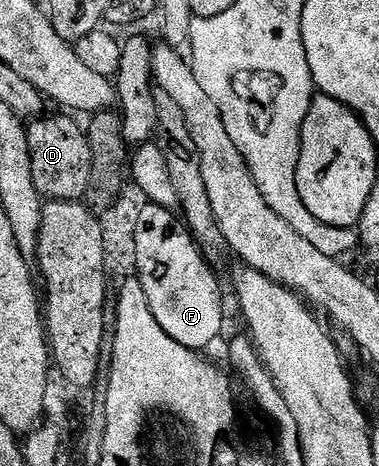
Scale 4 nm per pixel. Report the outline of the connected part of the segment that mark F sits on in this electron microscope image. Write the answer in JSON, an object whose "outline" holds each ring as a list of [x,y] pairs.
{"outline":[[[149,204],[139,213],[136,274],[146,292],[150,312],[154,312],[154,320],[162,324],[166,336],[178,340],[178,344],[197,352],[207,351],[207,346],[219,339],[226,307],[220,299],[220,282],[216,279],[217,271],[205,262],[203,254],[196,246],[196,241],[188,232],[188,227],[173,211]]]}

